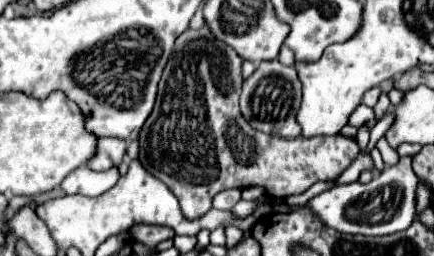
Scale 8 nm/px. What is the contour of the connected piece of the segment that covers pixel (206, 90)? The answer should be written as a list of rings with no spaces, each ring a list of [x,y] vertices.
[[[203,25],[197,31],[187,29],[173,47],[171,59],[167,61],[157,101],[139,131],[139,161],[141,165],[159,181],[163,181],[181,205],[185,219],[197,219],[211,209],[211,199],[223,189],[233,187],[253,187],[259,185],[265,189],[267,197],[289,197],[307,191],[317,181],[329,181],[339,177],[359,155],[359,145],[351,137],[343,135],[317,135],[317,137],[295,137],[283,139],[275,135],[265,135],[243,119],[239,111],[241,95],[241,59],[227,45],[221,45],[209,29]]]

